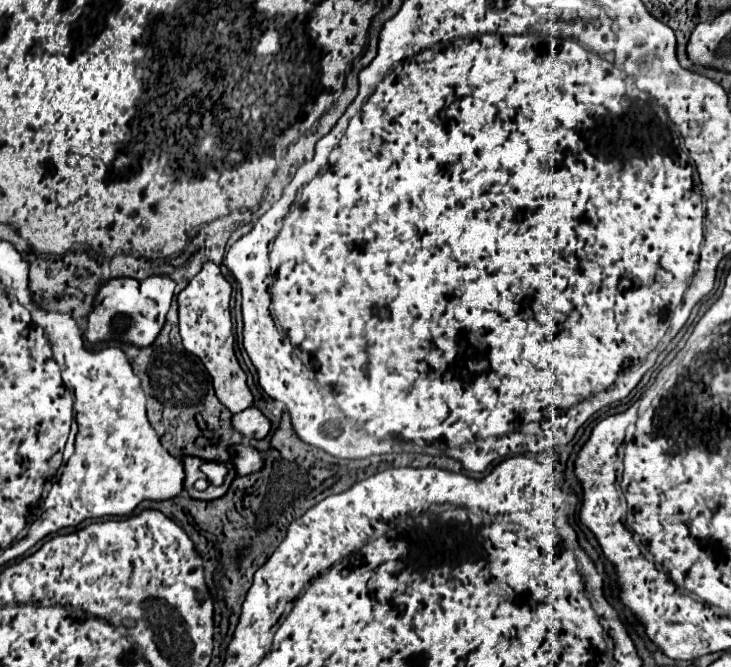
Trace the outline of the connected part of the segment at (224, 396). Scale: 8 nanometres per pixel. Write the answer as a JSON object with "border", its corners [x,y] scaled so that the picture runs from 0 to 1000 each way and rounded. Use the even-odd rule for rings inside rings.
{"border":[[[282,393],[276,399],[276,408],[268,411],[260,420],[260,426],[244,441],[244,471],[246,471],[246,504],[252,522],[276,540],[279,552],[290,564],[290,579],[298,600],[317,621],[323,621],[345,609],[345,591],[337,579],[337,561],[320,534],[320,504],[317,504],[317,480],[312,462],[315,441],[317,429],[304,414],[301,402],[290,393]]]}

